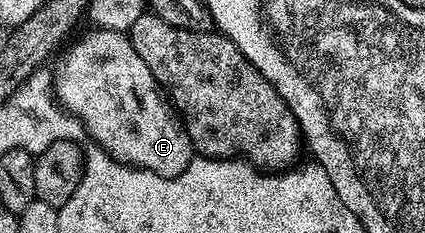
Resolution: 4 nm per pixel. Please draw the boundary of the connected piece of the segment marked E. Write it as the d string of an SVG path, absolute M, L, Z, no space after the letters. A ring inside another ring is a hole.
M99 28L89 29L89 34L84 34L64 55L61 53L60 67L55 67L54 70L54 93L56 101L64 107L68 113L73 114L76 118L80 119L80 123L84 125L87 137L91 139L95 145L101 146L104 150L108 151L110 156L114 156L120 162L125 162L127 166L137 166L143 170L154 172L163 178L173 178L181 174L187 167L189 162L194 157L192 149L192 141L190 136L184 130L184 123L179 114L176 113L175 106L172 105L167 94L160 87L160 82L154 76L154 72L150 72L150 68L146 68L146 60L142 60L142 56L138 56L138 52L134 52L134 44L131 37L127 33L118 30L102 30Z

